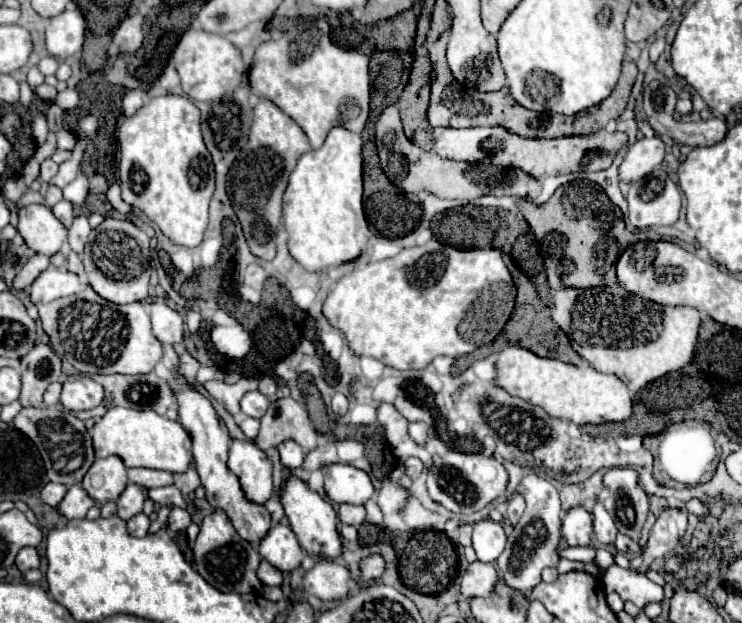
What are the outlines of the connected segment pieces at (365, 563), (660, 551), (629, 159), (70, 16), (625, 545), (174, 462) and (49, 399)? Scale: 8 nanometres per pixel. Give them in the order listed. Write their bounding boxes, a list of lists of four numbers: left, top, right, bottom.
[[362,555,384,581],[630,507,688,574],[618,137,664,183],[46,7,86,59],[614,535,638,557],[92,407,192,473],[44,383,62,405]]

